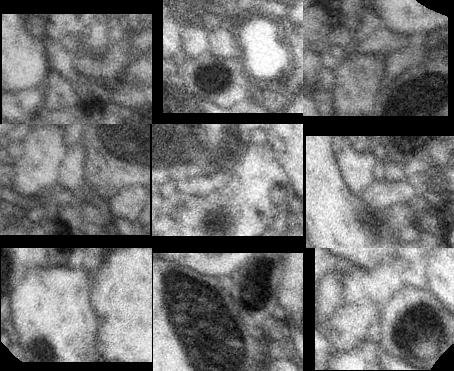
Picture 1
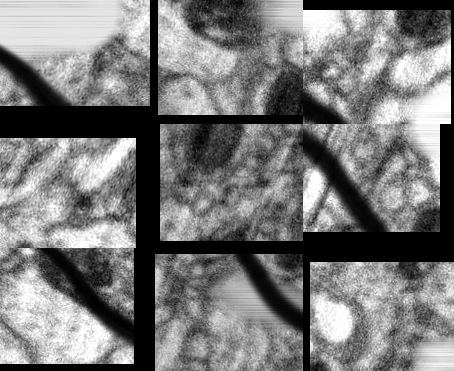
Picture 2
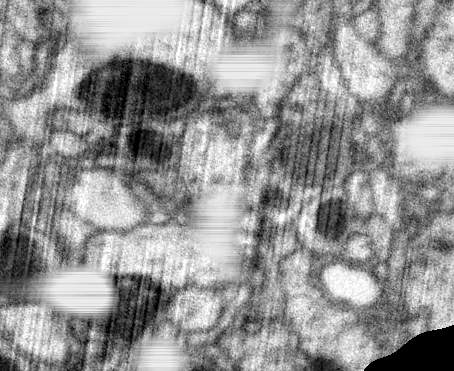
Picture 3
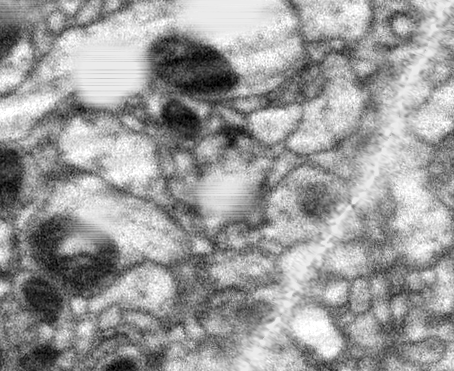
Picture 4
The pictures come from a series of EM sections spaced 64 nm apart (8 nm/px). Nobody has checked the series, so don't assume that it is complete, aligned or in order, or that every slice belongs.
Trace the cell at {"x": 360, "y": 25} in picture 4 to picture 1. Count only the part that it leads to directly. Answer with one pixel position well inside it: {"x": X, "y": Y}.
{"x": 52, "y": 305}

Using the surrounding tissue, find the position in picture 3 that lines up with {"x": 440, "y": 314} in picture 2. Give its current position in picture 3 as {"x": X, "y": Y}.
{"x": 249, "y": 334}

